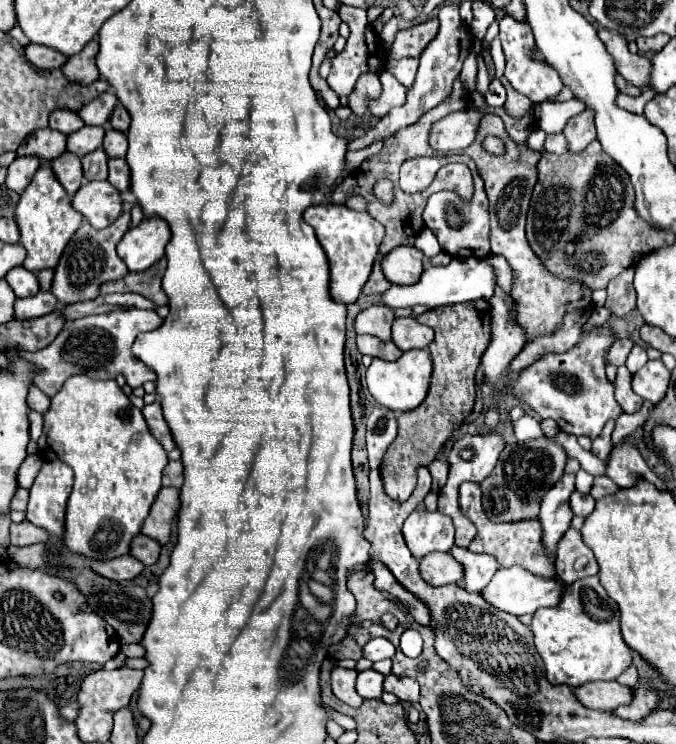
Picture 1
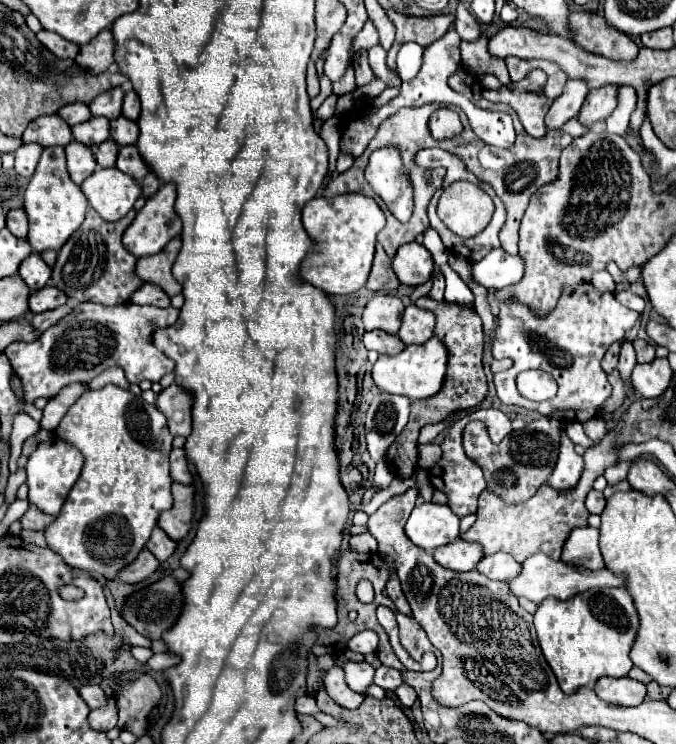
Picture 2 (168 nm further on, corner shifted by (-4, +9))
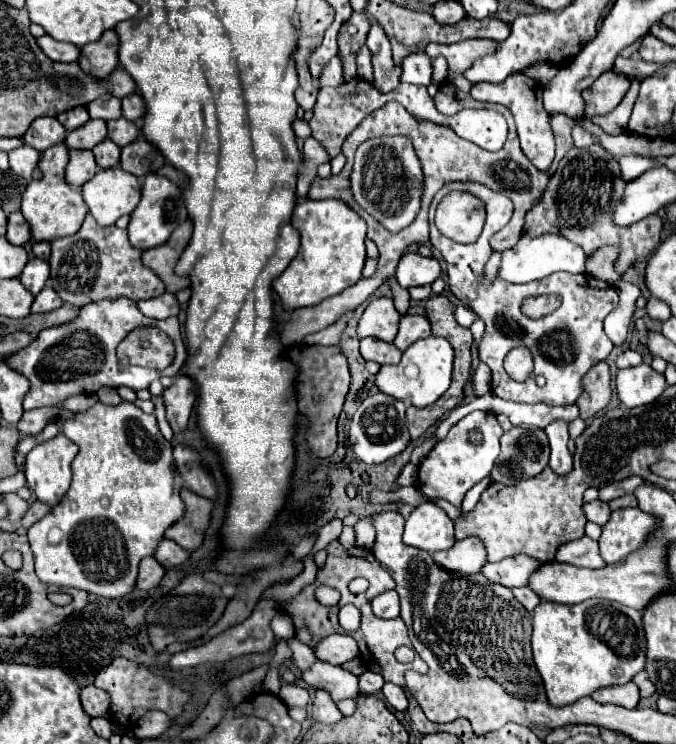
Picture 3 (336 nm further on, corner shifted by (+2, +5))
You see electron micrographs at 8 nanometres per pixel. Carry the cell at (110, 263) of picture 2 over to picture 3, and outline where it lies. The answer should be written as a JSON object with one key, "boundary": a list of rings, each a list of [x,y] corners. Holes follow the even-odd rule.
{"boundary":[[[87,215],[83,227],[75,235],[51,241],[49,285],[65,303],[75,307],[83,307],[99,299],[127,297],[131,301],[143,301],[159,297],[165,293],[165,283],[141,263],[141,253],[141,249],[129,243],[125,229],[115,225],[101,227],[91,215]]]}

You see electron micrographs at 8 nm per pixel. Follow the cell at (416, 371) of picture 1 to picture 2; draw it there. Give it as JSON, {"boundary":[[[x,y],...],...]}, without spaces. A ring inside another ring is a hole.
{"boundary":[[[431,337],[425,345],[407,345],[405,351],[395,357],[379,355],[371,375],[381,391],[393,395],[405,395],[411,401],[417,401],[427,399],[441,389],[445,377],[445,365],[447,365],[447,349],[437,337]]]}

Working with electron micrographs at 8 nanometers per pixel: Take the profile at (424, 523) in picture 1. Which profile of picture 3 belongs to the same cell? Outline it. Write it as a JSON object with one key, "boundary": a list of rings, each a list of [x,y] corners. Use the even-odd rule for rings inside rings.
{"boundary":[[[425,501],[417,505],[409,515],[403,541],[429,553],[449,549],[455,543],[453,521],[439,505],[435,505],[433,501]]]}

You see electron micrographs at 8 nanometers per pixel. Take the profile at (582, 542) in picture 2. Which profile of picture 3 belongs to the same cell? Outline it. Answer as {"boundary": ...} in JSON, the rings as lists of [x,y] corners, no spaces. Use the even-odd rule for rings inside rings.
{"boundary":[[[581,537],[577,541],[563,543],[555,553],[555,561],[577,565],[577,567],[589,567],[589,569],[605,567],[605,561],[599,555],[597,541],[589,537]]]}

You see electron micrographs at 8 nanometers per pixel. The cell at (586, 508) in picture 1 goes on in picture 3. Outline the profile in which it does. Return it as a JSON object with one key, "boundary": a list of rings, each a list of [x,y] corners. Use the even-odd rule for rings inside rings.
{"boundary":[[[591,501],[591,503],[585,503],[585,515],[587,515],[587,519],[589,521],[593,521],[593,523],[597,523],[597,525],[605,525],[607,521],[609,521],[609,517],[611,517],[611,509],[609,509],[609,505],[607,503],[603,503],[603,501]]]}

